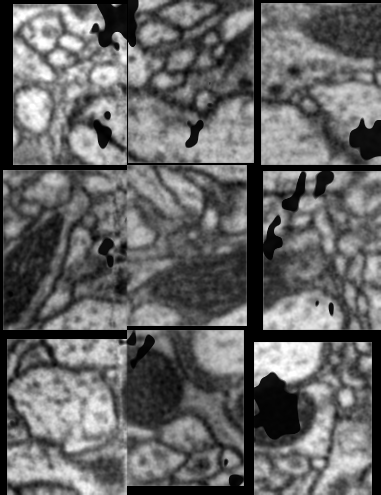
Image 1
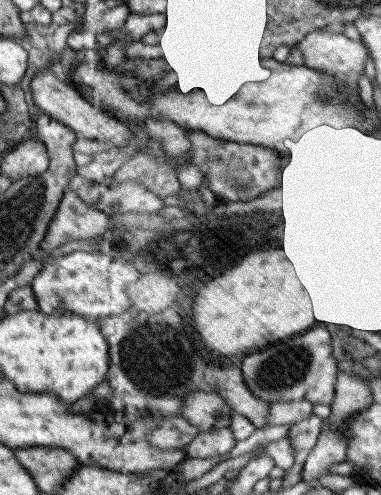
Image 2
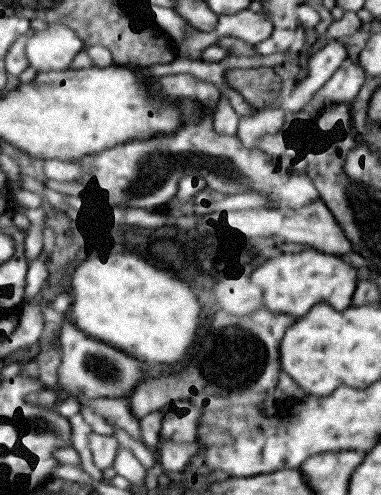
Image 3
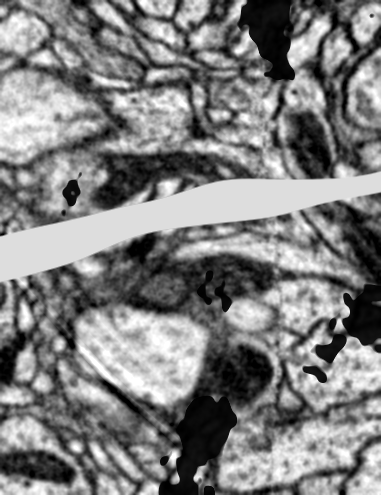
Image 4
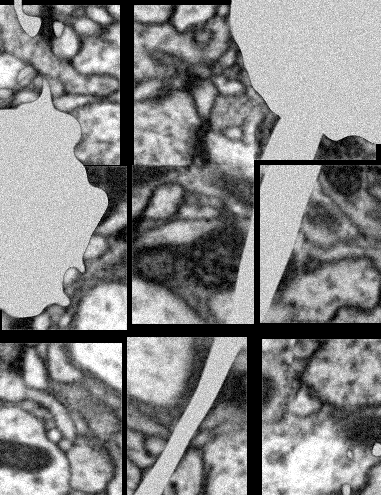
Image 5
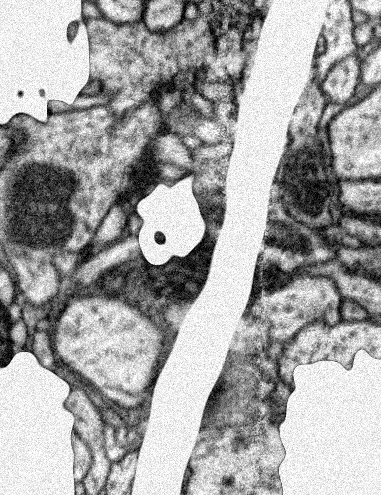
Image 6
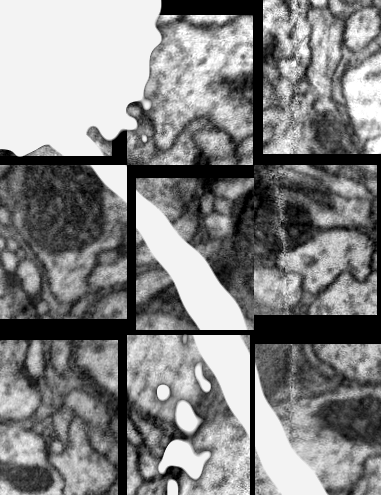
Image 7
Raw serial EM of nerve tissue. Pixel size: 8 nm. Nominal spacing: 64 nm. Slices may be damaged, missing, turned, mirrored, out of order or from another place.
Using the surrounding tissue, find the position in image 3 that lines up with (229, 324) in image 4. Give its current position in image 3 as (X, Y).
(223, 305)

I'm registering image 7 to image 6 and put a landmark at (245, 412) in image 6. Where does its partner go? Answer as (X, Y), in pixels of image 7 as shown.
(273, 394)

